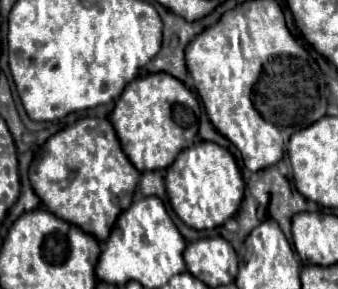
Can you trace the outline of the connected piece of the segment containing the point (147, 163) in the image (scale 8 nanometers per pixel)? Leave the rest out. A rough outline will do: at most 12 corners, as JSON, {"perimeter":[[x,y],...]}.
{"perimeter":[[158,72],[126,84],[110,122],[140,172],[196,142],[200,104]]}

